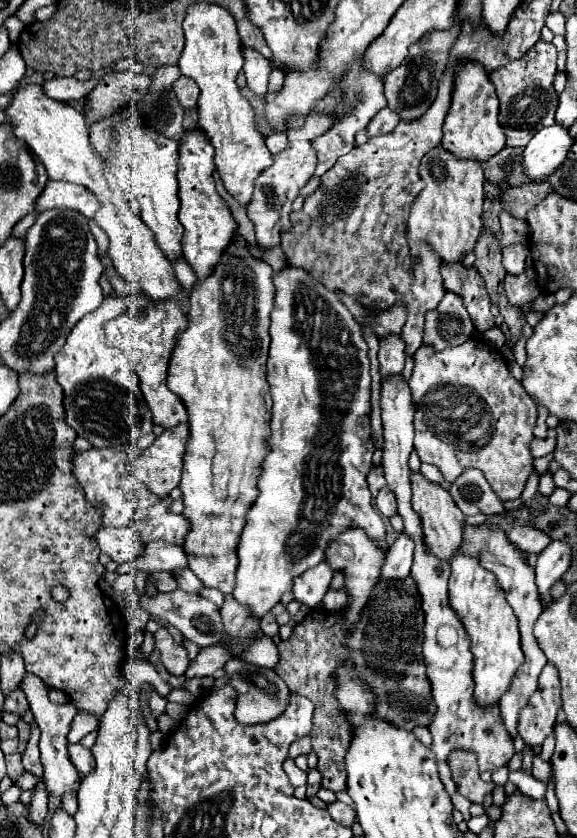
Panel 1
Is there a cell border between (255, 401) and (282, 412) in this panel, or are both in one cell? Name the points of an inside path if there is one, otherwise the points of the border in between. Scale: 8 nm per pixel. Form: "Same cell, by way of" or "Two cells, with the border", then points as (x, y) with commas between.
Two cells, with the border (262, 463), (267, 455), (267, 445), (265, 442), (268, 435), (270, 435), (270, 409), (272, 409), (273, 405), (266, 369), (269, 349)

